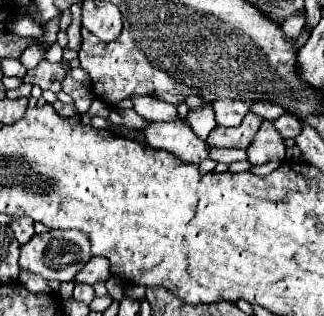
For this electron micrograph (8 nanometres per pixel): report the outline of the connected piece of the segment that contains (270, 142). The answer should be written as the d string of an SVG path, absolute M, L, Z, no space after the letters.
M264 120L257 139L253 139L253 145L247 149L247 159L253 165L263 165L267 161L283 161L285 159L285 143L283 137L277 133L273 123Z

